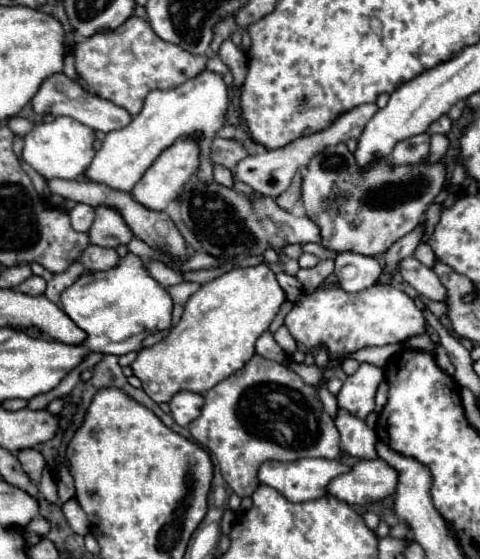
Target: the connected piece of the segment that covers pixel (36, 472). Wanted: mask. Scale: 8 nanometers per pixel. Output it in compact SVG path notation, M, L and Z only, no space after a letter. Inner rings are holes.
M23 449L23 451L17 453L17 457L19 457L25 473L29 475L29 479L31 479L33 483L39 483L41 473L43 473L43 469L45 469L45 459L43 459L43 455L41 455L39 451L35 451L35 449Z

